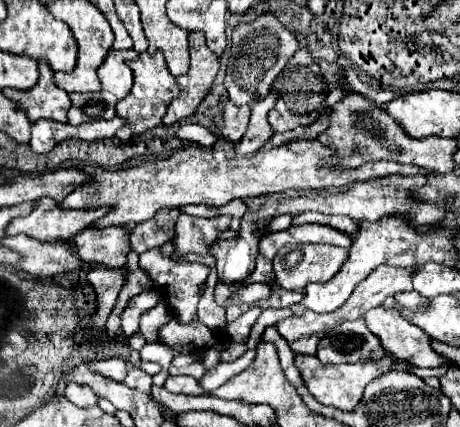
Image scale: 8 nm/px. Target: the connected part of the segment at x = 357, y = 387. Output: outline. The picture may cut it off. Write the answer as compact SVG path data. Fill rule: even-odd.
M296 355L294 365L300 371L304 385L308 387L308 391L314 395L314 399L318 403L328 405L328 407L336 407L336 409L342 409L342 411L352 411L362 401L364 387L370 381L384 375L386 371L390 371L390 367L394 365L394 359L390 355L384 355L376 363L360 361L360 363L352 363L352 365L322 365L314 355Z

